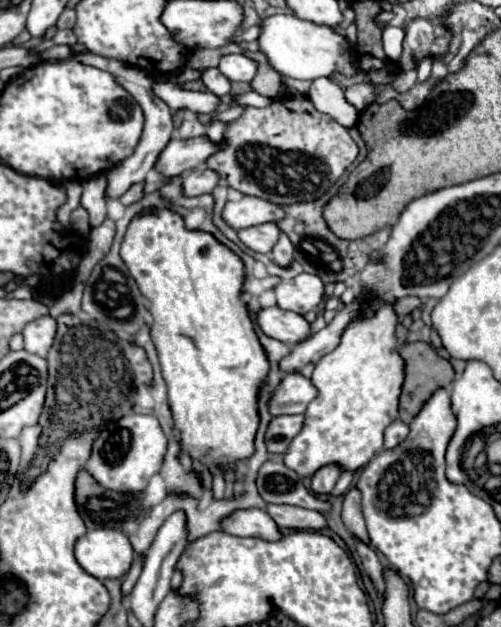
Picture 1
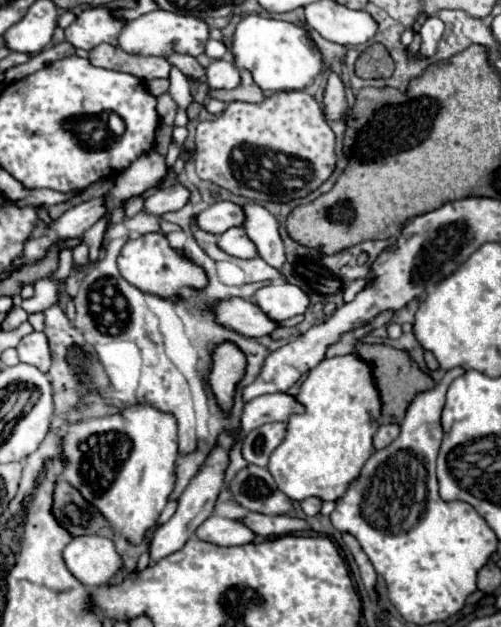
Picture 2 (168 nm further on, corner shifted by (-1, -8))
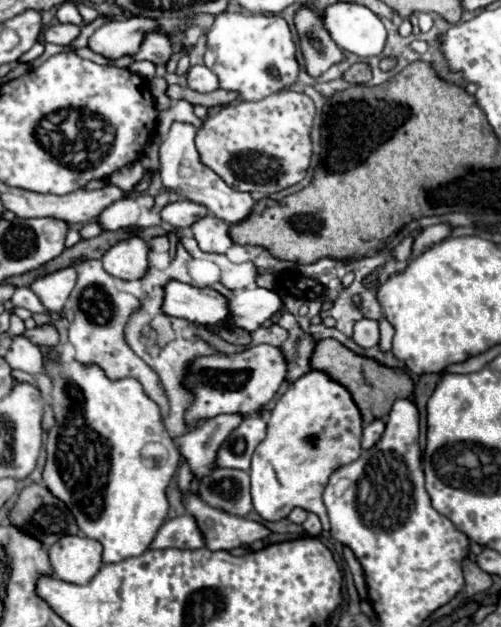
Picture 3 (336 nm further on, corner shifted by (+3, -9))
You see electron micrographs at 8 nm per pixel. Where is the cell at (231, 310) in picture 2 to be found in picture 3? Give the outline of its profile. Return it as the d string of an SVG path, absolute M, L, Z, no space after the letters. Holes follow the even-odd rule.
M169 280L165 284L165 296L163 296L163 306L161 310L167 316L175 316L175 318L185 318L189 322L197 322L197 324L213 324L213 326L225 326L221 324L221 316L225 316L225 296L221 296L219 292L211 290L211 288L197 288L197 286L189 286L177 280Z

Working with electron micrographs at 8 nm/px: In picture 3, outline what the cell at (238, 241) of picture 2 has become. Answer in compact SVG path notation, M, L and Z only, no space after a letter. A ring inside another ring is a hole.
M203 216L191 224L193 236L203 252L227 252L233 246L229 240L229 224L213 216Z

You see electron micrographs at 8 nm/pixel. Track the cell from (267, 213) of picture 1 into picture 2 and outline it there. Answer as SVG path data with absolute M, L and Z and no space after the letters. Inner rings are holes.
M219 201L197 215L197 225L209 233L221 235L231 227L243 227L245 213L241 205L231 201Z

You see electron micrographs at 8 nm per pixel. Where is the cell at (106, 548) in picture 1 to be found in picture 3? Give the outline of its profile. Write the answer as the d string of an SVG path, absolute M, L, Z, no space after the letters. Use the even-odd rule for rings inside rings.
M63 536L47 554L55 576L71 584L87 584L103 566L101 544L85 536Z

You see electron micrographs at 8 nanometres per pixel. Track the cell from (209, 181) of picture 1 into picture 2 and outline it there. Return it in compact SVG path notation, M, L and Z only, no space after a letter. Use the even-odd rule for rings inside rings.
M173 185L167 189L159 189L155 195L151 195L145 201L145 211L161 217L163 213L179 211L185 203L189 203L189 199L191 199L191 191L187 187Z

